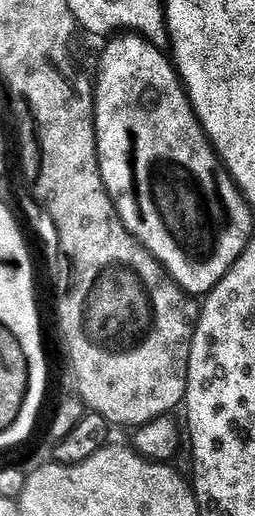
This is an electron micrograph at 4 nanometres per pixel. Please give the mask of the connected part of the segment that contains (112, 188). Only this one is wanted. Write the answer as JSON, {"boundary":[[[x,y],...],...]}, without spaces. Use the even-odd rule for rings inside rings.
{"boundary":[[[134,32],[120,33],[108,42],[111,43],[104,48],[103,55],[99,58],[99,75],[95,78],[95,94],[93,93],[95,139],[99,149],[99,172],[103,177],[107,195],[113,200],[115,211],[119,214],[119,221],[167,222],[167,218],[179,218],[179,210],[183,210],[183,206],[191,206],[191,198],[187,198],[187,190],[191,190],[191,194],[195,194],[195,190],[203,190],[203,194],[199,194],[199,198],[203,198],[203,210],[215,210],[215,222],[223,222],[223,206],[219,206],[219,202],[215,202],[215,182],[211,182],[211,157],[215,152],[211,149],[211,144],[207,141],[190,102],[187,101],[187,95],[177,77],[172,59],[164,51],[163,55],[156,43]]]}

